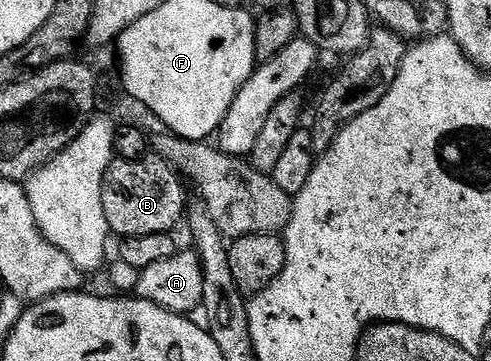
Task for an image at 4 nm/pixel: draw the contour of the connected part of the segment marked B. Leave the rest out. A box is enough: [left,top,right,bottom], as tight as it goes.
[102,156,187,239]

